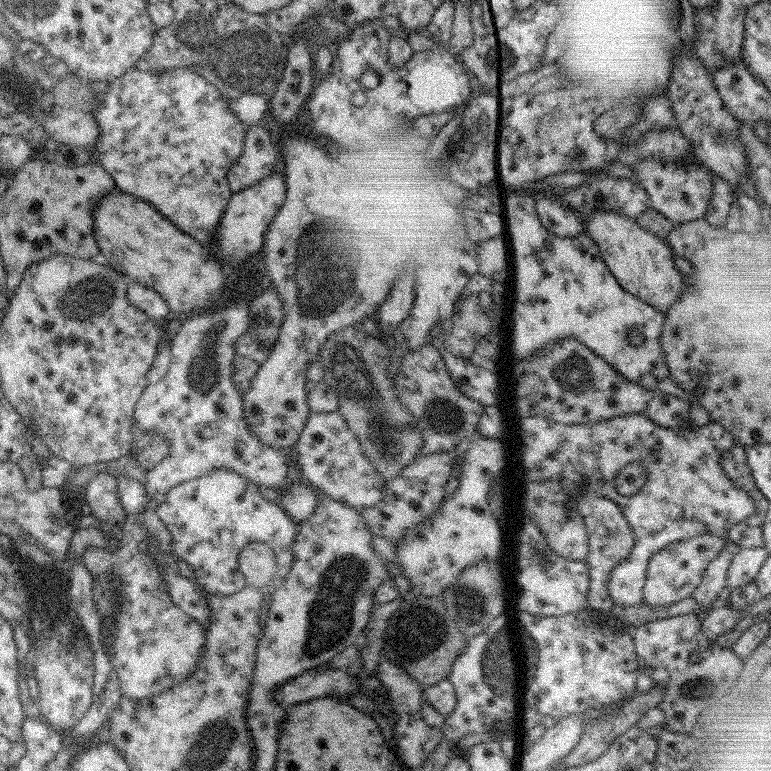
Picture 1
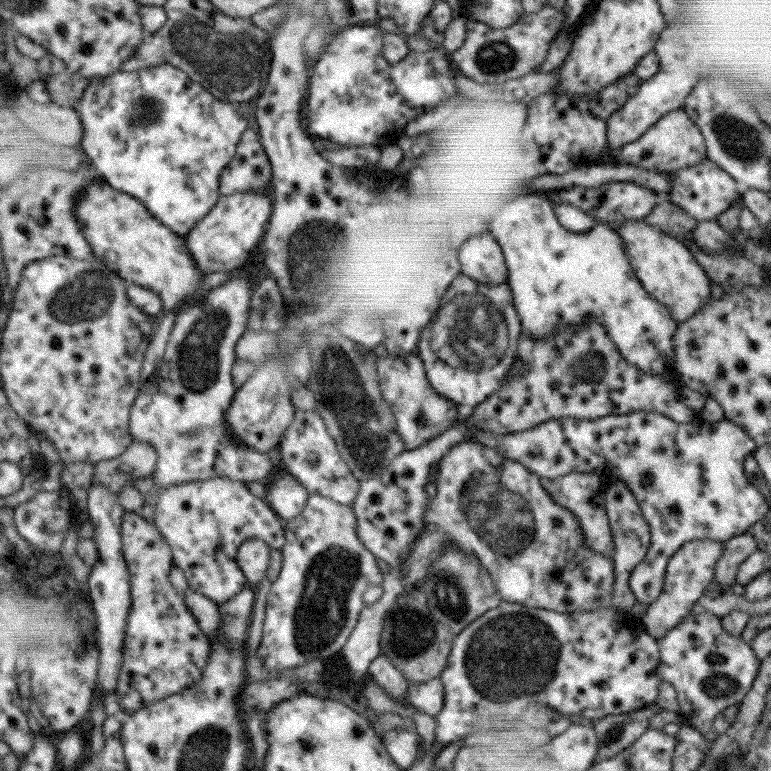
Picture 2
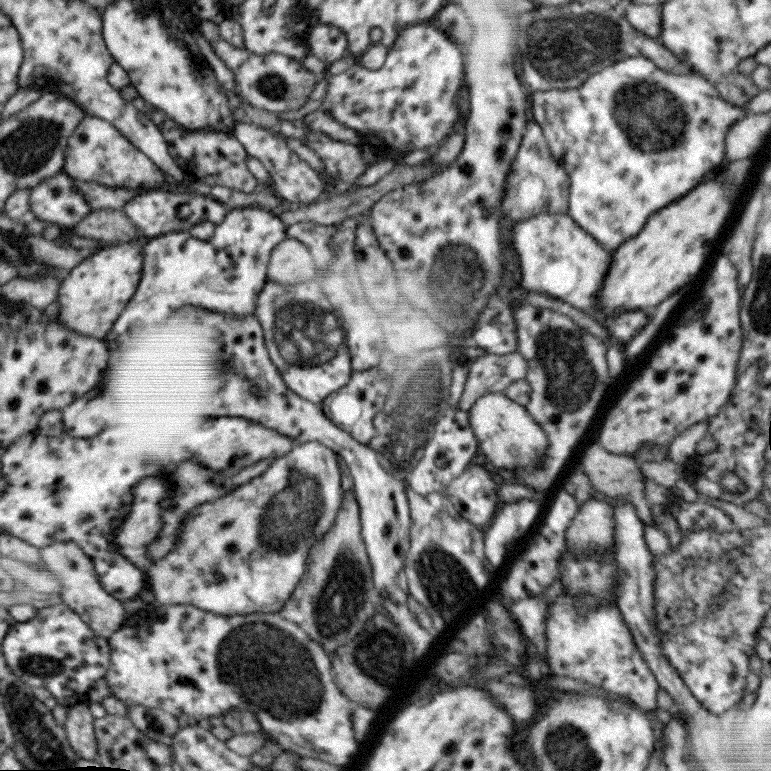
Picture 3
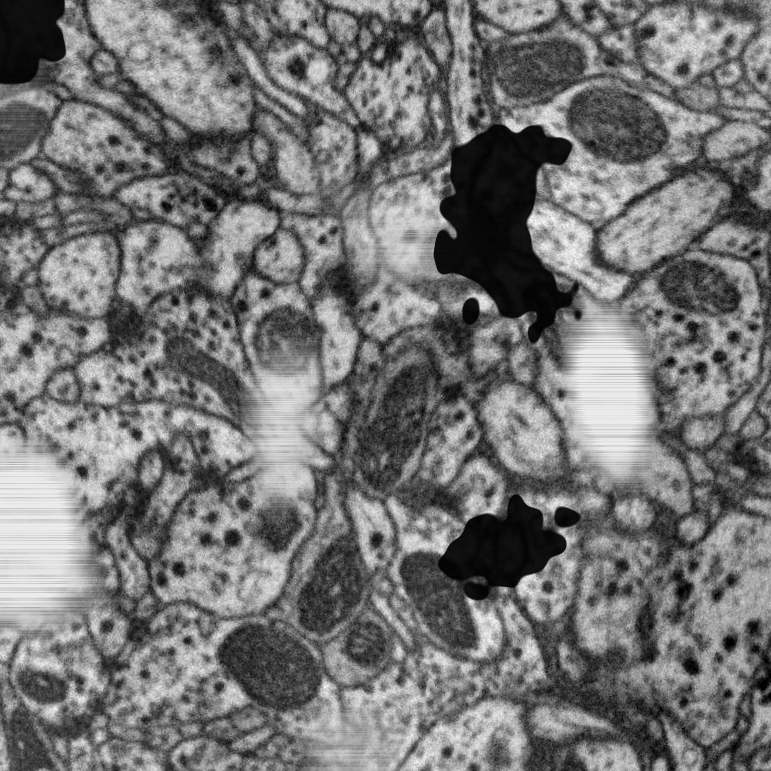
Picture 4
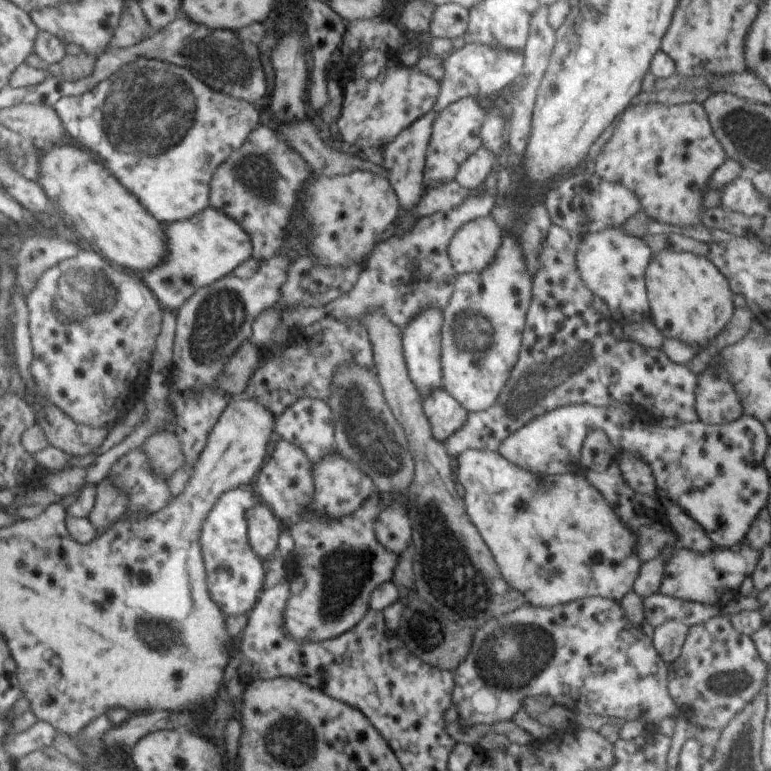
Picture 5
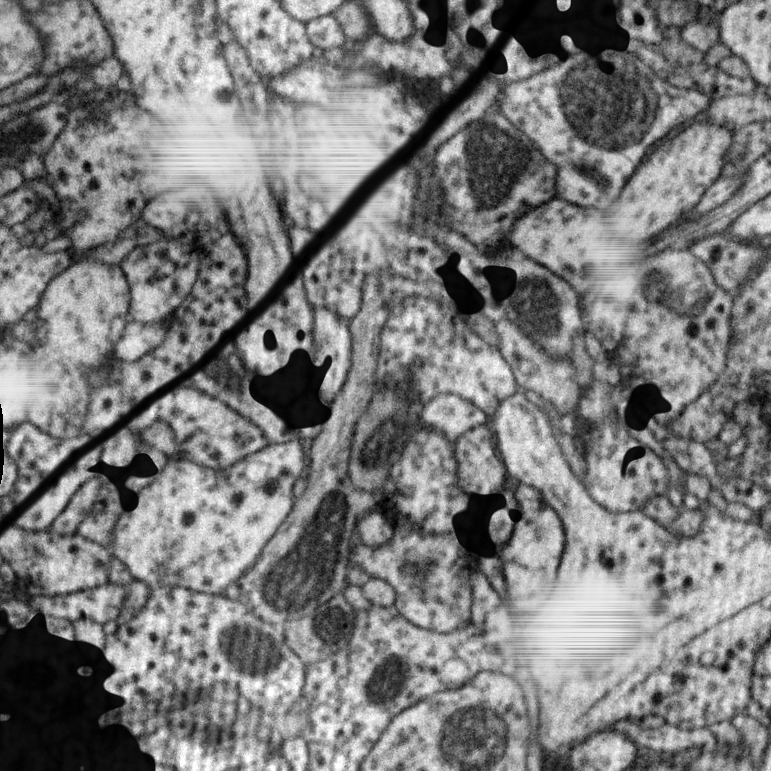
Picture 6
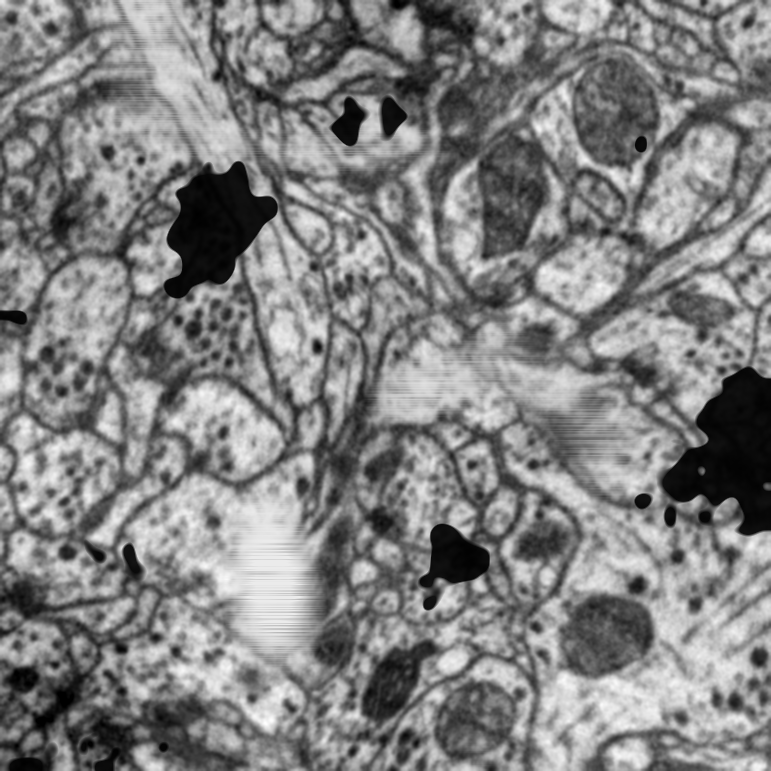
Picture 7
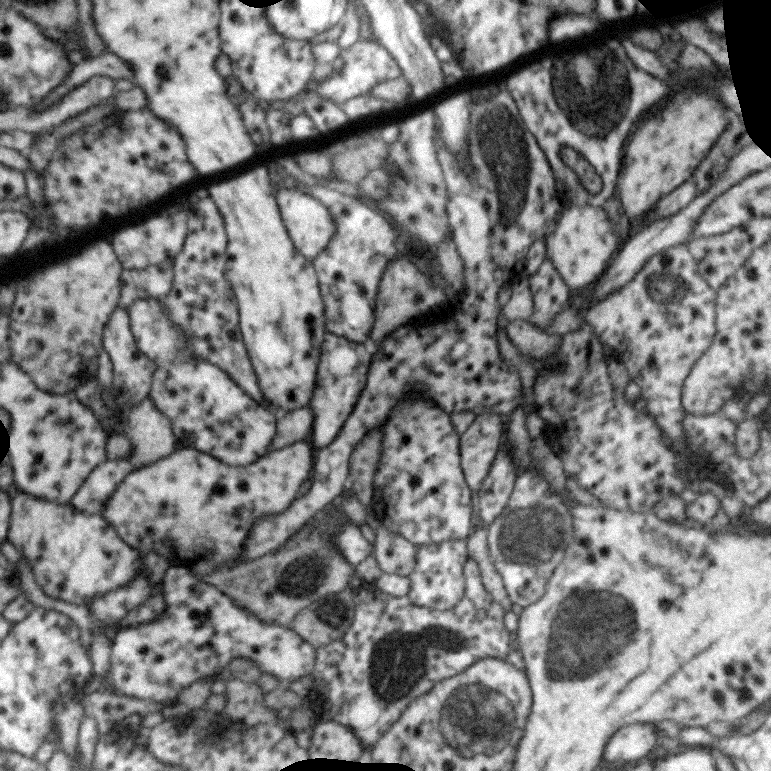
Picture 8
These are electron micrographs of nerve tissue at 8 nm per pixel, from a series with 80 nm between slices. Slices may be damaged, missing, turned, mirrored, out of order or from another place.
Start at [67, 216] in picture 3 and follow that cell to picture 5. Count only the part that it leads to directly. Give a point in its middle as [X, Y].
[740, 196]

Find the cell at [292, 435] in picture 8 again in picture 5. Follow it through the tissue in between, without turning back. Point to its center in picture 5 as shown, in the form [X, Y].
[448, 416]

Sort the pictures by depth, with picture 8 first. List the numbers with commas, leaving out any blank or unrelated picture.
8, 7, 6, 5, 4, 3, 2, 1

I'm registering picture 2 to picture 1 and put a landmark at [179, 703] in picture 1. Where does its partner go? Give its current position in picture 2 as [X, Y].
[174, 703]

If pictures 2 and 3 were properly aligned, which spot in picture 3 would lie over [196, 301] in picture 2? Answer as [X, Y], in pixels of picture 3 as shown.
[582, 330]

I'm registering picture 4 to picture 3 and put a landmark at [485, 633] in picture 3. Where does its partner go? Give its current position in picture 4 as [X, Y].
[512, 651]

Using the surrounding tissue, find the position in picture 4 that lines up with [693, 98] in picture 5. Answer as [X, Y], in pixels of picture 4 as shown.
[64, 95]

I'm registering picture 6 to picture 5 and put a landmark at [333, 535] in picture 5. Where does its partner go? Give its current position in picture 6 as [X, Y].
[433, 531]

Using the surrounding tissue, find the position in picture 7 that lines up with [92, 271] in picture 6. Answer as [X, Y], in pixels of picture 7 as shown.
[101, 256]

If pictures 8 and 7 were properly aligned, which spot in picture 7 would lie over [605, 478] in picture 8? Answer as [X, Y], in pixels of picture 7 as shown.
[623, 482]

